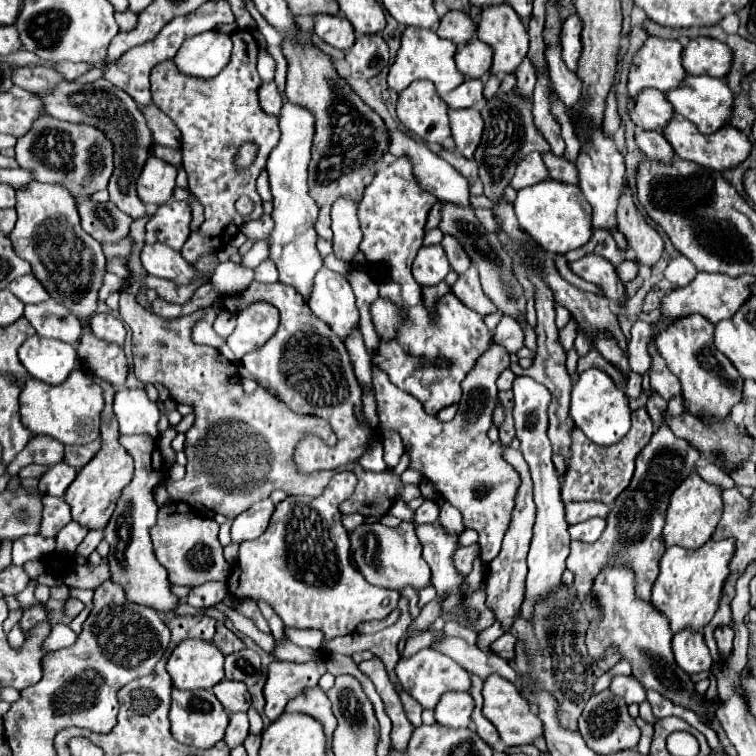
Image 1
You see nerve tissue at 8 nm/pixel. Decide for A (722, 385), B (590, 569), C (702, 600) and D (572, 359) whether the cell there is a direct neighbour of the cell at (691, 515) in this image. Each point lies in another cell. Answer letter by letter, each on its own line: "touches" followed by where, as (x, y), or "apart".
A: apart
B: touches (668, 506)
C: touches (688, 548)
D: apart

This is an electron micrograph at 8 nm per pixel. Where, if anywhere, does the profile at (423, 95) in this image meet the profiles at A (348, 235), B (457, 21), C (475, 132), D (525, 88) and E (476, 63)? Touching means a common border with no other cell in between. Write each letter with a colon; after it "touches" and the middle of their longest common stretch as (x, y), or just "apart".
A: apart
B: apart
C: touches (449, 122)
D: apart
E: apart

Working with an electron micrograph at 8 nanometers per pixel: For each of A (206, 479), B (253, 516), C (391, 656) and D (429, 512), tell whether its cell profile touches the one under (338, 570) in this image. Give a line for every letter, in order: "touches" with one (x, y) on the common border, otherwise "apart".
A: touches (307, 495)
B: touches (264, 530)
C: touches (336, 637)
D: apart

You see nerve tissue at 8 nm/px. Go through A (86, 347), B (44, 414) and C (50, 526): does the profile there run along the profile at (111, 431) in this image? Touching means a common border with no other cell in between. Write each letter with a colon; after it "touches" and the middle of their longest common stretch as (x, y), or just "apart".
A: touches (104, 380)
B: touches (103, 401)
C: touches (69, 507)

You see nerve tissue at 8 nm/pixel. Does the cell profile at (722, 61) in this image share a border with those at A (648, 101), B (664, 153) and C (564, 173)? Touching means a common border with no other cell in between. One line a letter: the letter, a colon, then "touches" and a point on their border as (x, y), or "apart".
A: apart
B: apart
C: apart

